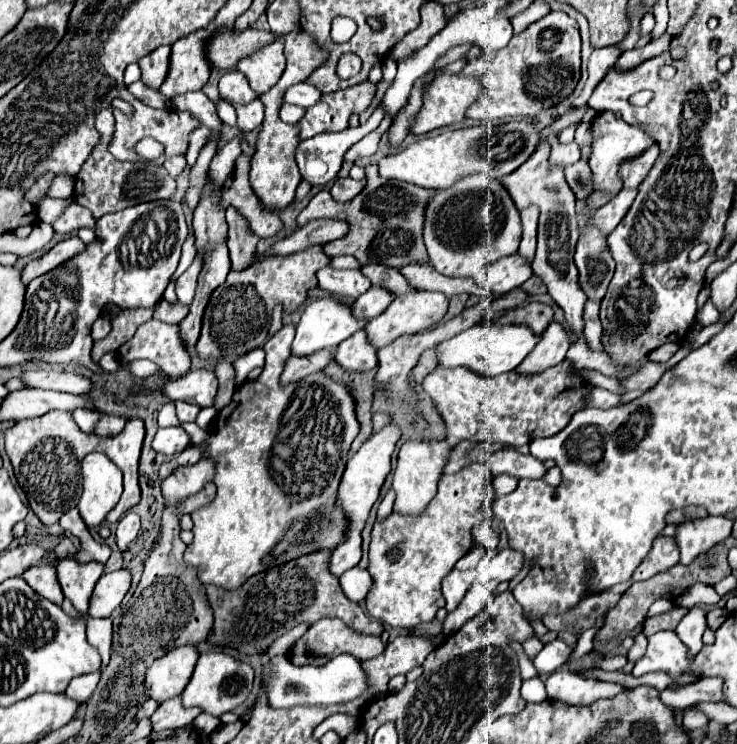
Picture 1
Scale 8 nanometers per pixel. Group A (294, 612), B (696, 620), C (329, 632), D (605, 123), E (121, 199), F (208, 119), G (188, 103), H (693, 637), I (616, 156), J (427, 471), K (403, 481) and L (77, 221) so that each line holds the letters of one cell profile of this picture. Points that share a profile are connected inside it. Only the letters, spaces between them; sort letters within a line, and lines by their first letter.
A
B H
C
D I
E
F G
J K
L

